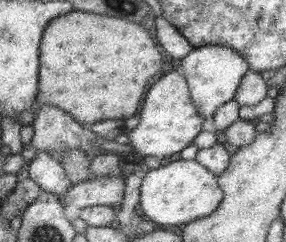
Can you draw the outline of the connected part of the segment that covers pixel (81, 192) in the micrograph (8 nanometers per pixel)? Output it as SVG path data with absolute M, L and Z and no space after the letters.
M105 176L73 186L63 199L65 205L75 206L82 211L96 206L114 208L125 202L127 188L127 179Z

